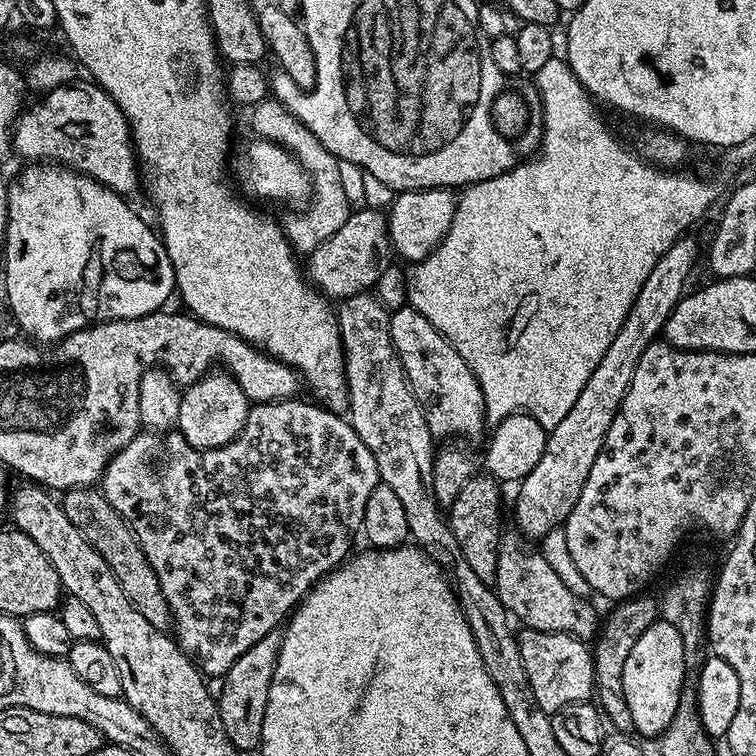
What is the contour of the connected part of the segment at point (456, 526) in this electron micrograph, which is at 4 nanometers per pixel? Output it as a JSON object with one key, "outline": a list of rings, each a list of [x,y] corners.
{"outline":[[[473,474],[469,480],[463,481],[452,500],[452,509],[447,509],[446,519],[452,528],[454,538],[466,558],[470,562],[470,570],[482,578],[482,582],[495,585],[498,570],[498,546],[502,535],[500,528],[500,488],[491,475]]]}

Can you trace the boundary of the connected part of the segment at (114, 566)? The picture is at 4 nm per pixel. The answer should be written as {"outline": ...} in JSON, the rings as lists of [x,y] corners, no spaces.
{"outline":[[[92,486],[67,489],[63,493],[62,503],[66,518],[70,518],[70,522],[74,522],[74,526],[78,526],[78,530],[88,539],[90,546],[94,546],[94,550],[98,550],[98,554],[106,558],[106,566],[110,566],[126,598],[130,598],[142,618],[146,618],[146,622],[150,622],[150,626],[154,626],[158,631],[168,632],[172,628],[172,611],[162,594],[158,574],[154,574],[154,566],[150,566],[127,520],[116,513],[114,506],[110,506],[103,491]]]}

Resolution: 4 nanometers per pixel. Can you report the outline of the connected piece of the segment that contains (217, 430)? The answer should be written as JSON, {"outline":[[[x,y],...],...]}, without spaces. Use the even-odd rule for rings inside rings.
{"outline":[[[209,371],[183,389],[180,398],[180,413],[176,419],[178,431],[195,448],[221,448],[235,440],[244,430],[250,401],[227,371]]]}

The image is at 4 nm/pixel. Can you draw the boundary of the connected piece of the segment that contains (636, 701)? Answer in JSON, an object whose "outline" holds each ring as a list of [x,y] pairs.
{"outline":[[[657,619],[630,646],[626,666],[622,666],[622,694],[626,698],[631,727],[641,737],[657,736],[674,718],[679,694],[689,671],[683,658],[683,640],[677,629],[664,619]]]}

